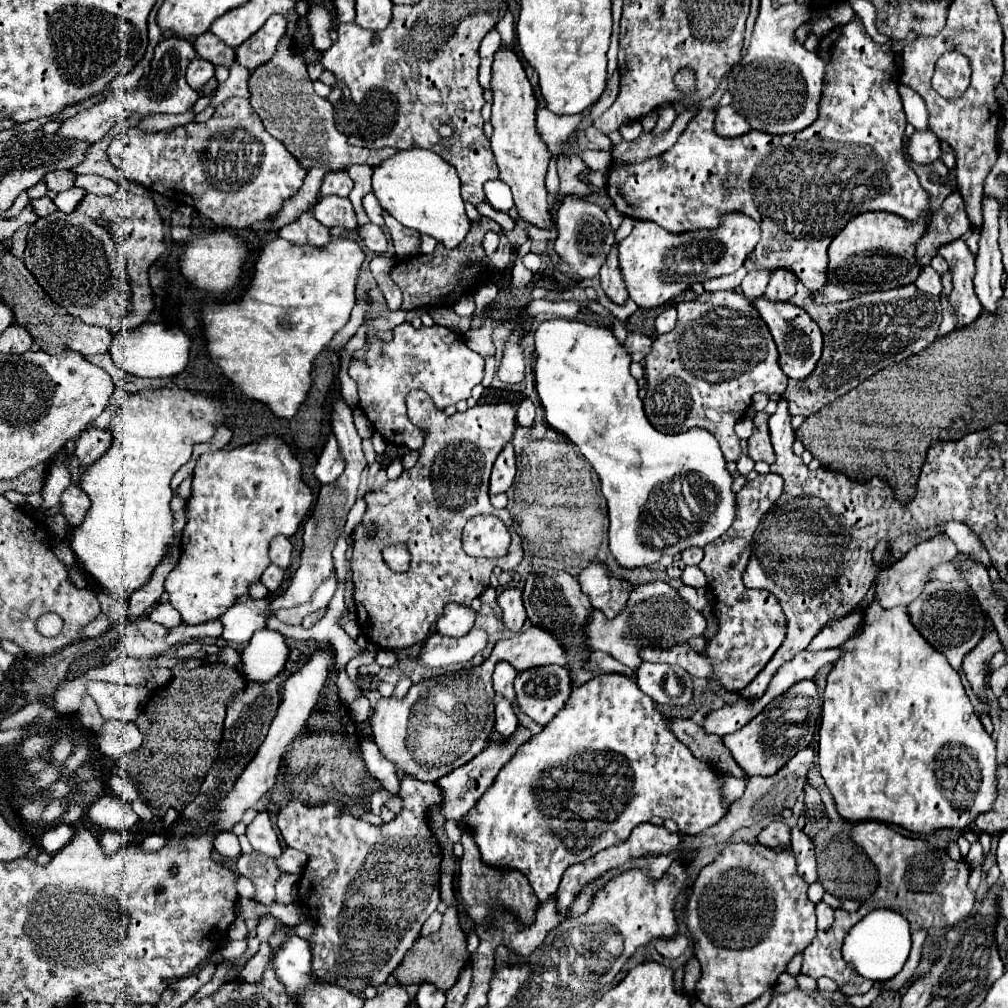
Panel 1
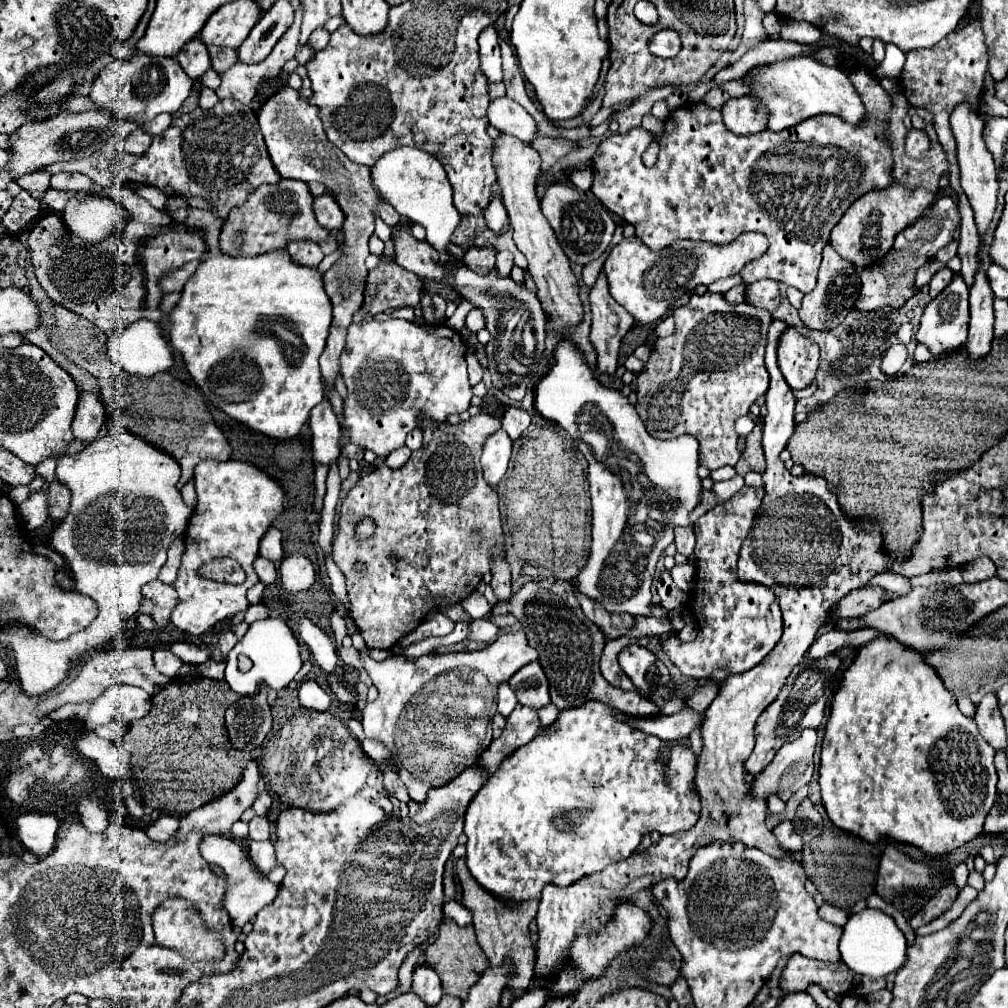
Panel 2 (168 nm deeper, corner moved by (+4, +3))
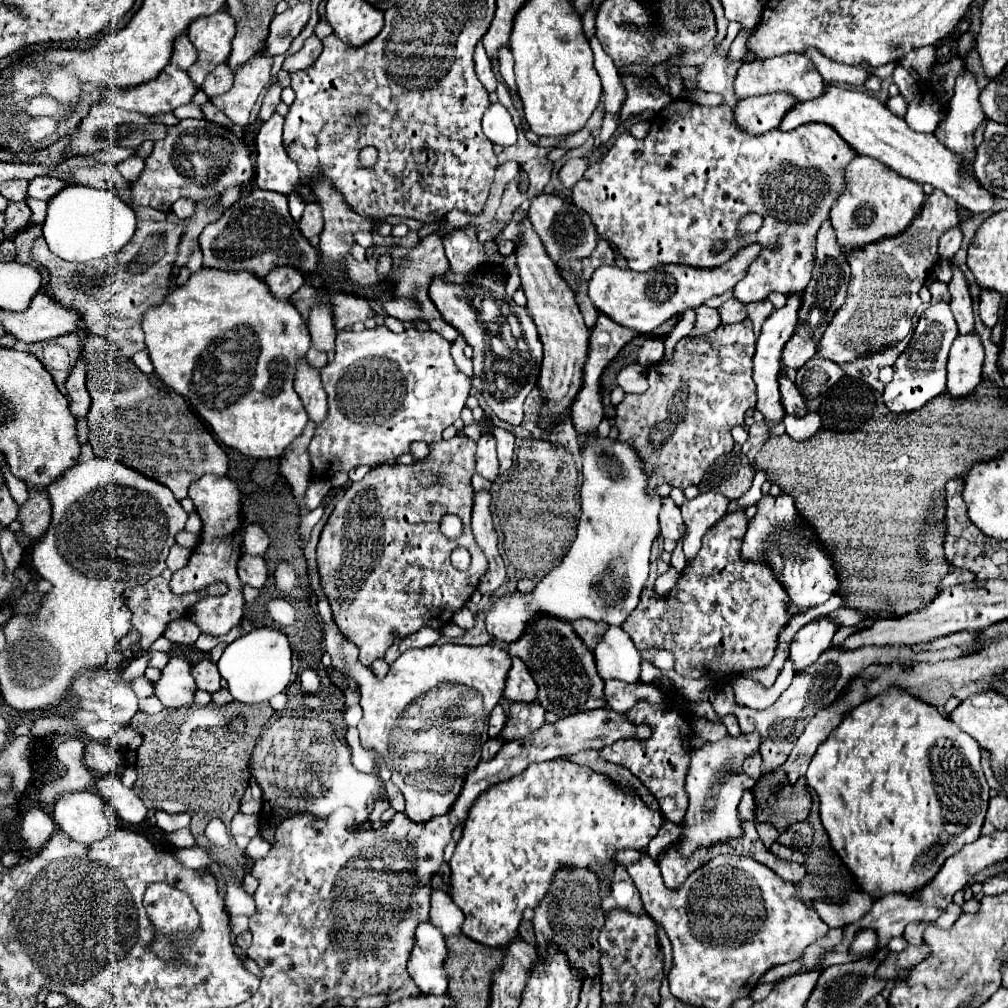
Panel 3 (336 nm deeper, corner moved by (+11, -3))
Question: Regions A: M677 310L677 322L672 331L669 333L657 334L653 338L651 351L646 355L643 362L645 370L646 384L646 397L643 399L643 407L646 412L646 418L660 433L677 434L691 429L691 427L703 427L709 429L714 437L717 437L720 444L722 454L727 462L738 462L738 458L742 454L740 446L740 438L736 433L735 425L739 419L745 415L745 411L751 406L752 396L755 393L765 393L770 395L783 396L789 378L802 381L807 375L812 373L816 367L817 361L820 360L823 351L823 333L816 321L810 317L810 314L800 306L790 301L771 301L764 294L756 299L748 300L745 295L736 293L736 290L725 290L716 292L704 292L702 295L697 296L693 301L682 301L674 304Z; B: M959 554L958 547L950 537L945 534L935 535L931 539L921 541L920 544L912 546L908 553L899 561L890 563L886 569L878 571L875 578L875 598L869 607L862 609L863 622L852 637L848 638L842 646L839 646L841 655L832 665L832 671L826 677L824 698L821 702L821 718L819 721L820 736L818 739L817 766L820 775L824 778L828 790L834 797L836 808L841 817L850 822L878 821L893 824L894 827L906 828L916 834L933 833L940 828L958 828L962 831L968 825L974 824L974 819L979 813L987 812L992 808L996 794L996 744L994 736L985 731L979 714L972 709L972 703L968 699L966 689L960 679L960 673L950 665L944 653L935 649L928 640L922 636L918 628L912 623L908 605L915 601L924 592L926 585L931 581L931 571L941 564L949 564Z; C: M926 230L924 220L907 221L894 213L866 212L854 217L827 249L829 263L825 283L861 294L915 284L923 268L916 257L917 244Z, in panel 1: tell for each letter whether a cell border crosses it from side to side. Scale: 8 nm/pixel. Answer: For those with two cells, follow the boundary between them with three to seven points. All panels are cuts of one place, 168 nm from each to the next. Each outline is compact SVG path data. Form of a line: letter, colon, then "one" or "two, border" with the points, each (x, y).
A: two, border (751, 300), (752, 307), (771, 335), (778, 354), (778, 364), (788, 378)
B: two, border (876, 596), (885, 608), (899, 605), (906, 606)
C: one

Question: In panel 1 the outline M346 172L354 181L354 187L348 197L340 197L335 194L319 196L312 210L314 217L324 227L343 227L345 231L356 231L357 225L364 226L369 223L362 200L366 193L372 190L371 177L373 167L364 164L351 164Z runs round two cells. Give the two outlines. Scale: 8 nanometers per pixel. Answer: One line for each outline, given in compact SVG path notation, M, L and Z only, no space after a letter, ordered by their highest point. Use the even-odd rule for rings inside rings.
M356 163L349 165L346 172L350 175L352 181L354 181L354 187L347 198L350 199L354 206L357 221L361 227L365 223L369 223L368 216L366 216L362 206L362 200L364 195L372 190L371 177L373 175L373 167Z
M335 194L319 196L312 208L314 217L324 227L343 227L345 231L356 231L357 215L350 199Z

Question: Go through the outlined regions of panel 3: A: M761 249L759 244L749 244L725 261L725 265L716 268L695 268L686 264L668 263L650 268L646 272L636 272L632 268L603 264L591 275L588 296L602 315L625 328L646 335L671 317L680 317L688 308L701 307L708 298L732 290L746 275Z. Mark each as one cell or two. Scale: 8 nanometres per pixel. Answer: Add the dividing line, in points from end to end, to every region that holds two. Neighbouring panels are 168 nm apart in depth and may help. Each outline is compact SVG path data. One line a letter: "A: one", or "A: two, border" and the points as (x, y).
A: one

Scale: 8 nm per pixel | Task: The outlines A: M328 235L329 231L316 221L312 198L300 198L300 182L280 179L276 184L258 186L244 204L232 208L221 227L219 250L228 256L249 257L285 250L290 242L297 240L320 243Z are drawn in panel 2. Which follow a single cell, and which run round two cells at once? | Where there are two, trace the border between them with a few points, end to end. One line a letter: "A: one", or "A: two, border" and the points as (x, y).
A: one

